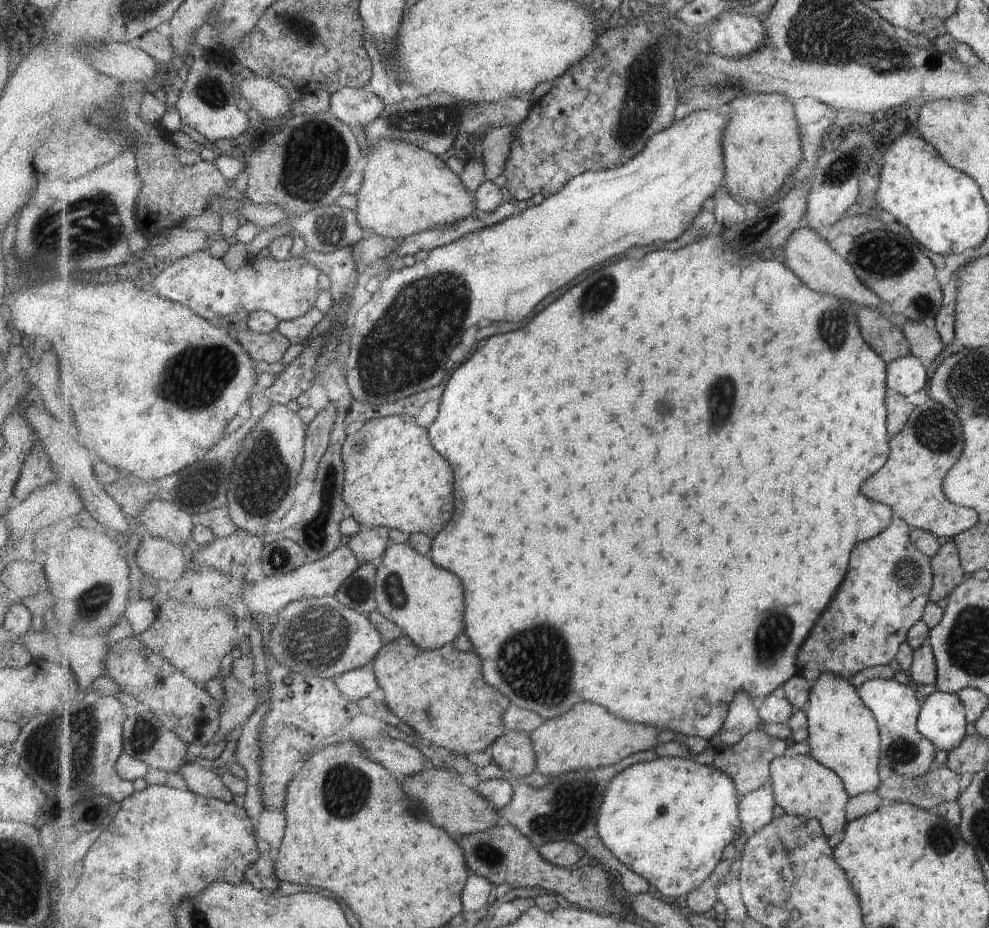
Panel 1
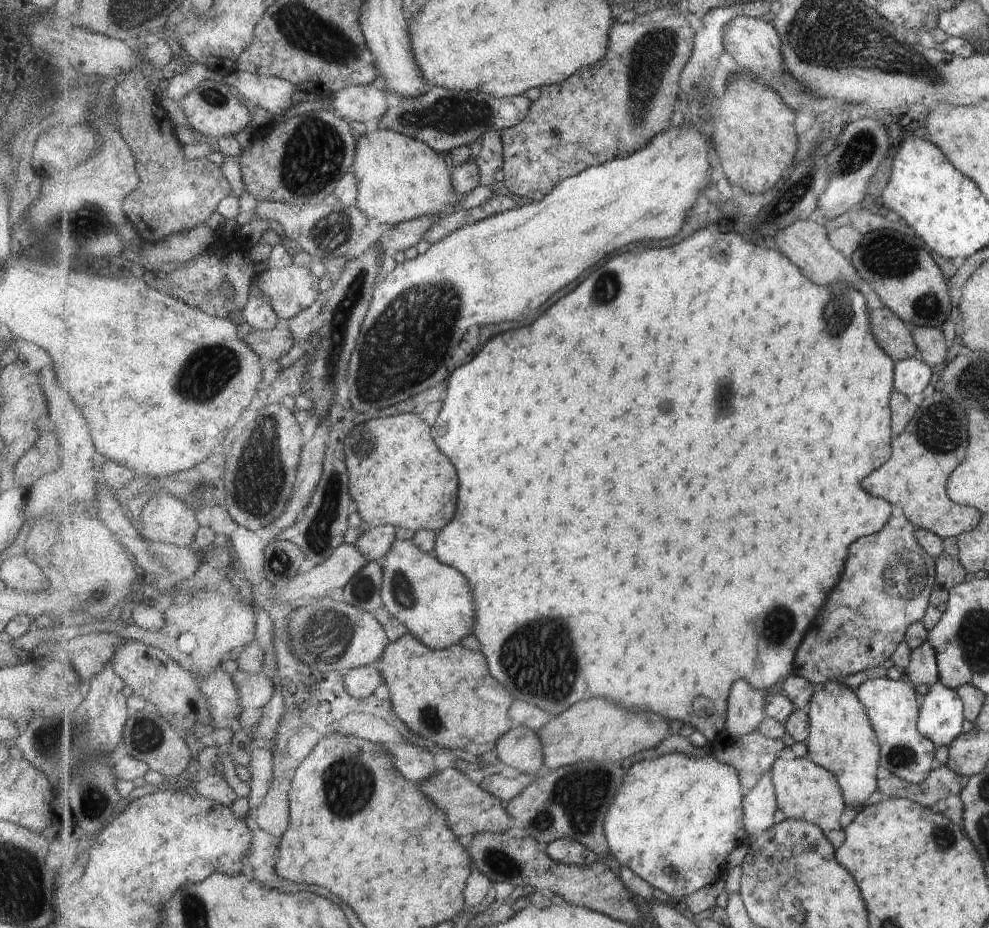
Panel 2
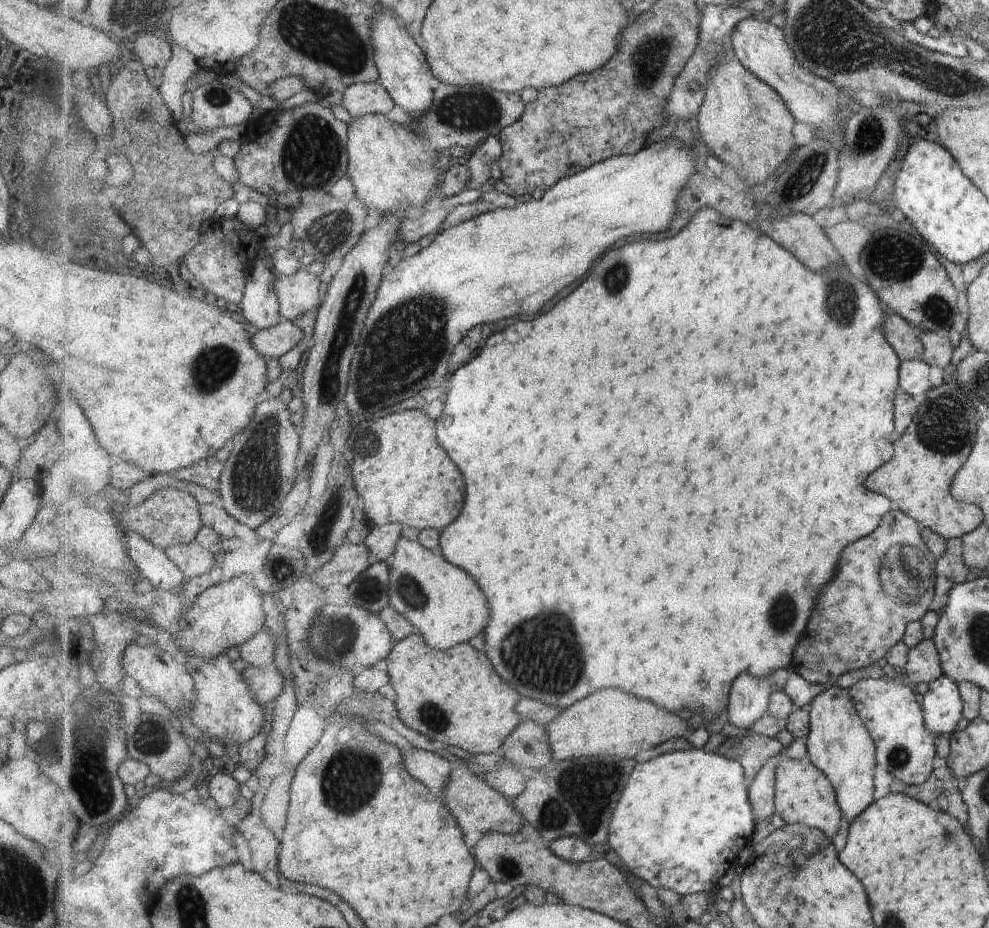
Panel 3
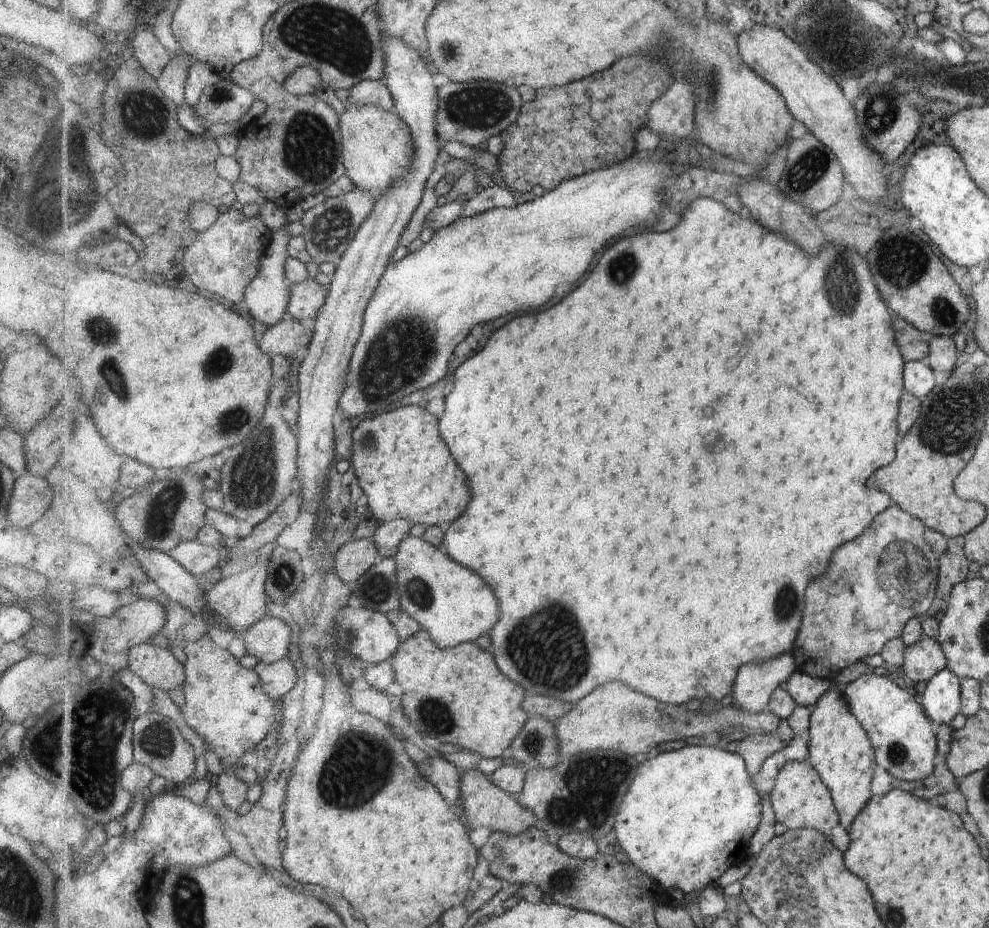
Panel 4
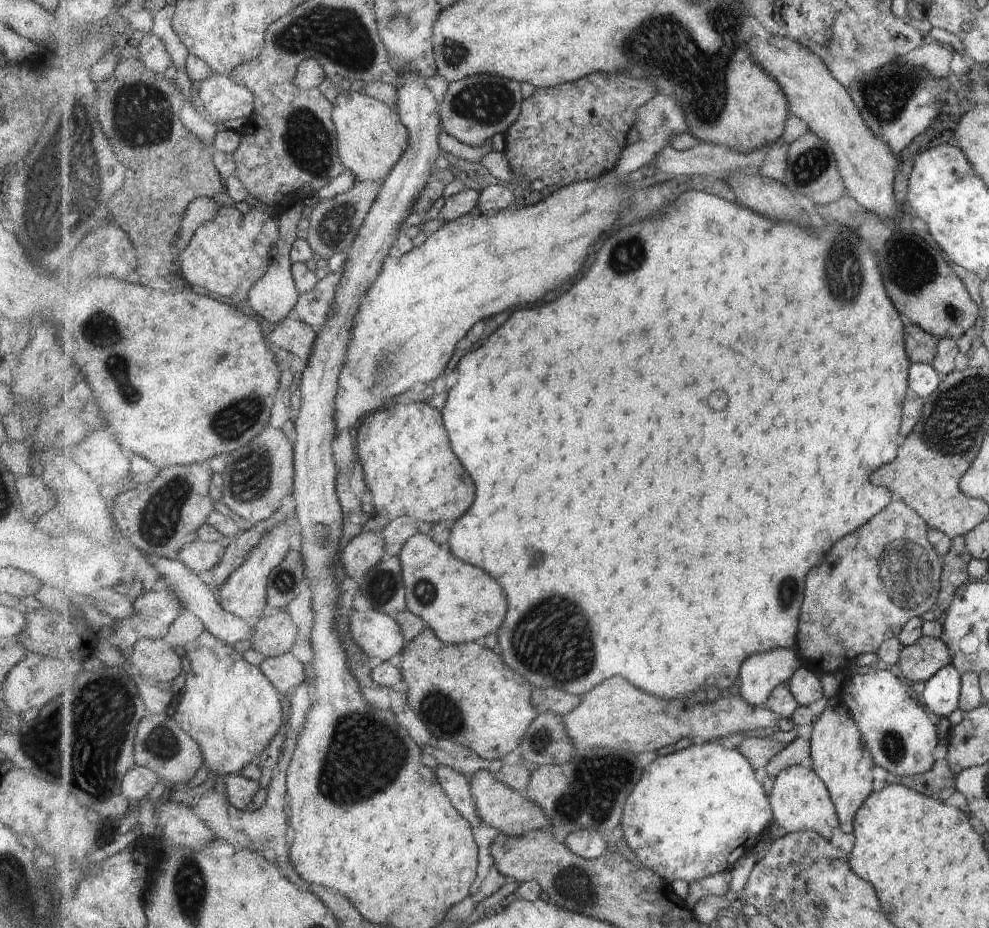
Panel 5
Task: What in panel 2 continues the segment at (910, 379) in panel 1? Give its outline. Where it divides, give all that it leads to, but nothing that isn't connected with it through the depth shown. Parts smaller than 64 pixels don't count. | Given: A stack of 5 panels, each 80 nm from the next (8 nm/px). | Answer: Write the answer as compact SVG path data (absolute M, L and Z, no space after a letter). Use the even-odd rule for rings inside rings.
M919 358L901 359L894 364L893 390L903 396L919 394L932 379L930 367Z

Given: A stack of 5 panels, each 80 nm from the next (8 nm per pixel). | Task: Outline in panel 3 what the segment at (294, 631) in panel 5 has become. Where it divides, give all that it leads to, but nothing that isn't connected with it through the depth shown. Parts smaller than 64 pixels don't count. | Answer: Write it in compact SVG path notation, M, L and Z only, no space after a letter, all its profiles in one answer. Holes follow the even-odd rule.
M264 626L249 642L239 648L241 658L251 667L272 667L275 660L275 638Z

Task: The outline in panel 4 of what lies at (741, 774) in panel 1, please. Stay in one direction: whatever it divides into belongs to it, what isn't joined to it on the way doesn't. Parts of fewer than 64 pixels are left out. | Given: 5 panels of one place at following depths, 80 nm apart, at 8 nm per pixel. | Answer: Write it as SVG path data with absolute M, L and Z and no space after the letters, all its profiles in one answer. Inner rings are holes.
M762 732L758 735L747 735L738 741L731 741L724 744L724 747L733 754L741 755L746 760L750 776L755 778L764 762L783 750L785 745L775 735Z

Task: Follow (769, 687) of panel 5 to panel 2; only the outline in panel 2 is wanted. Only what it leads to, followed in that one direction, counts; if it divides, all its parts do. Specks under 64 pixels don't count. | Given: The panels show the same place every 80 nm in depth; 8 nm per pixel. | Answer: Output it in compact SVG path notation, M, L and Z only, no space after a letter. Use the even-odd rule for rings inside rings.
M738 680L731 689L726 720L729 737L739 737L758 730L766 719L766 696L746 680Z

